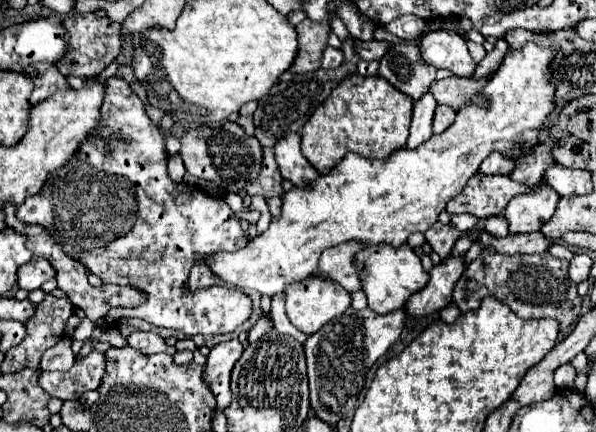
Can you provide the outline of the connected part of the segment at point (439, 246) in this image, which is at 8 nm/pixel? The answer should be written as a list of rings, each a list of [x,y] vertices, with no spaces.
[[[436,221],[424,235],[426,235],[426,241],[430,243],[432,250],[441,259],[445,259],[452,253],[456,241],[463,236],[463,233],[456,230],[450,223],[442,225]]]

